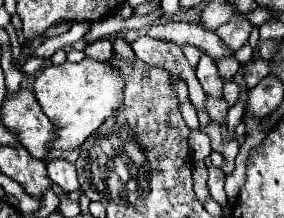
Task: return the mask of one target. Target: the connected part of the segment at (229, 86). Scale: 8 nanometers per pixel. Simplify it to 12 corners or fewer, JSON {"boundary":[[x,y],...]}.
{"boundary":[[222,79],[223,99],[232,108],[241,88],[235,81]]}

